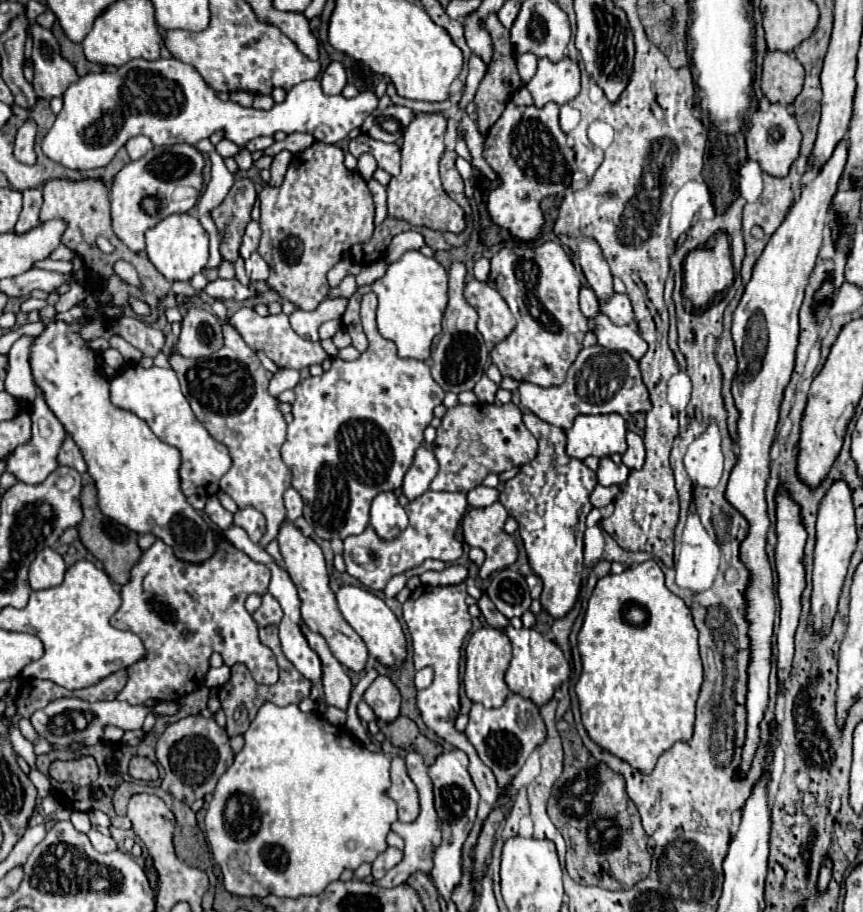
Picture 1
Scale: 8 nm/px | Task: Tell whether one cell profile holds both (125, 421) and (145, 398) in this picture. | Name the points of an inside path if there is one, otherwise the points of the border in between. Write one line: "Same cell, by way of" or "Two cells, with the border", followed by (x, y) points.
Two cells, with the border (109, 380), (110, 399), (115, 406), (129, 410), (129, 412), (145, 420), (153, 434), (161, 442), (179, 449), (181, 453), (180, 480)

